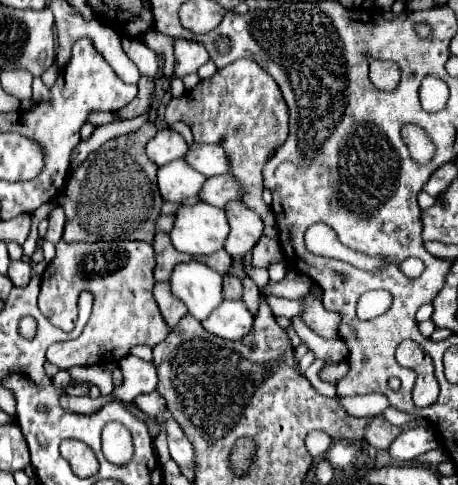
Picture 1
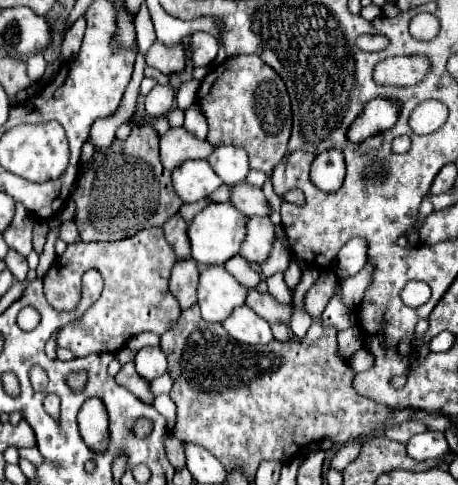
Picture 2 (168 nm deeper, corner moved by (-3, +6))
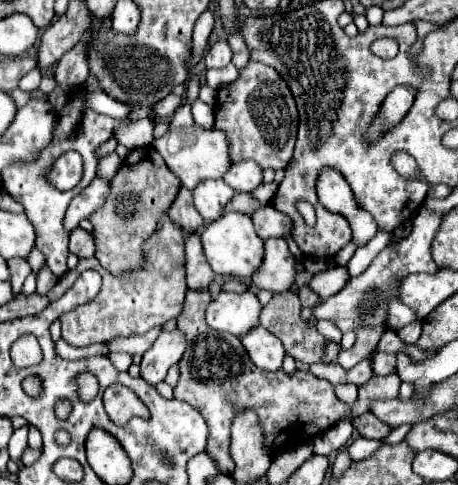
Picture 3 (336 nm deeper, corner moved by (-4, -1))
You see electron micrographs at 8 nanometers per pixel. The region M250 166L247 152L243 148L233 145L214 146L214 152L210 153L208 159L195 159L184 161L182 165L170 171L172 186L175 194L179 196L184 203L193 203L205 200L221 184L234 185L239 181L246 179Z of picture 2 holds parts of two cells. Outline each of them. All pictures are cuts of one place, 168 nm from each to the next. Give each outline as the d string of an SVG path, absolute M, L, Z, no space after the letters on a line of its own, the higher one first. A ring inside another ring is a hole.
M233 145L214 146L214 152L210 153L210 157L206 160L211 169L221 178L223 184L225 183L229 186L246 179L250 170L247 152L243 148L234 147Z
M203 159L184 161L170 173L173 190L184 203L205 200L223 184L207 160Z

